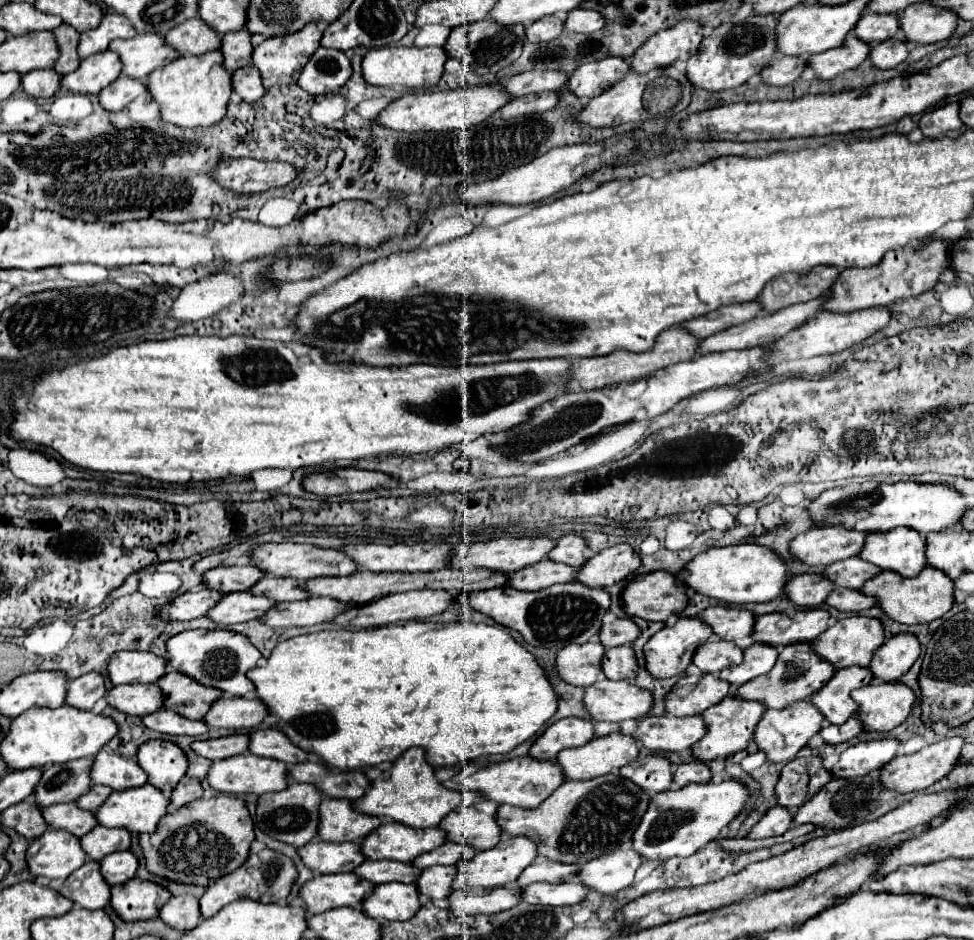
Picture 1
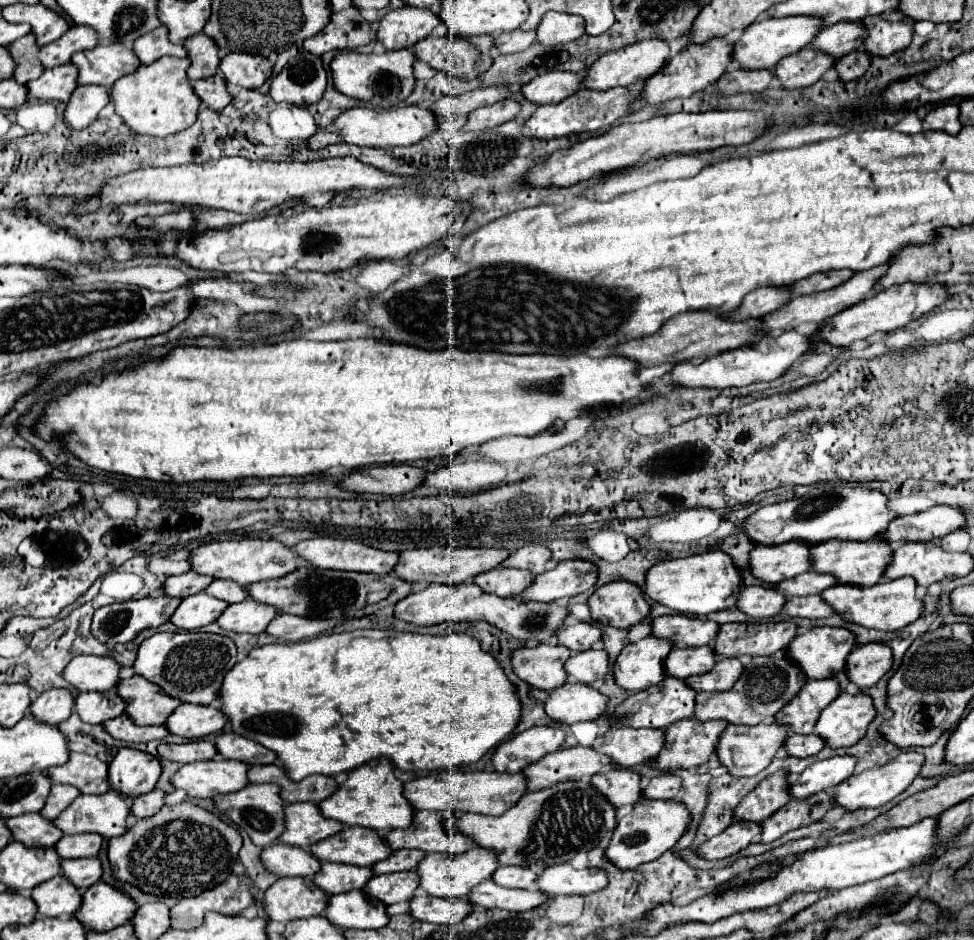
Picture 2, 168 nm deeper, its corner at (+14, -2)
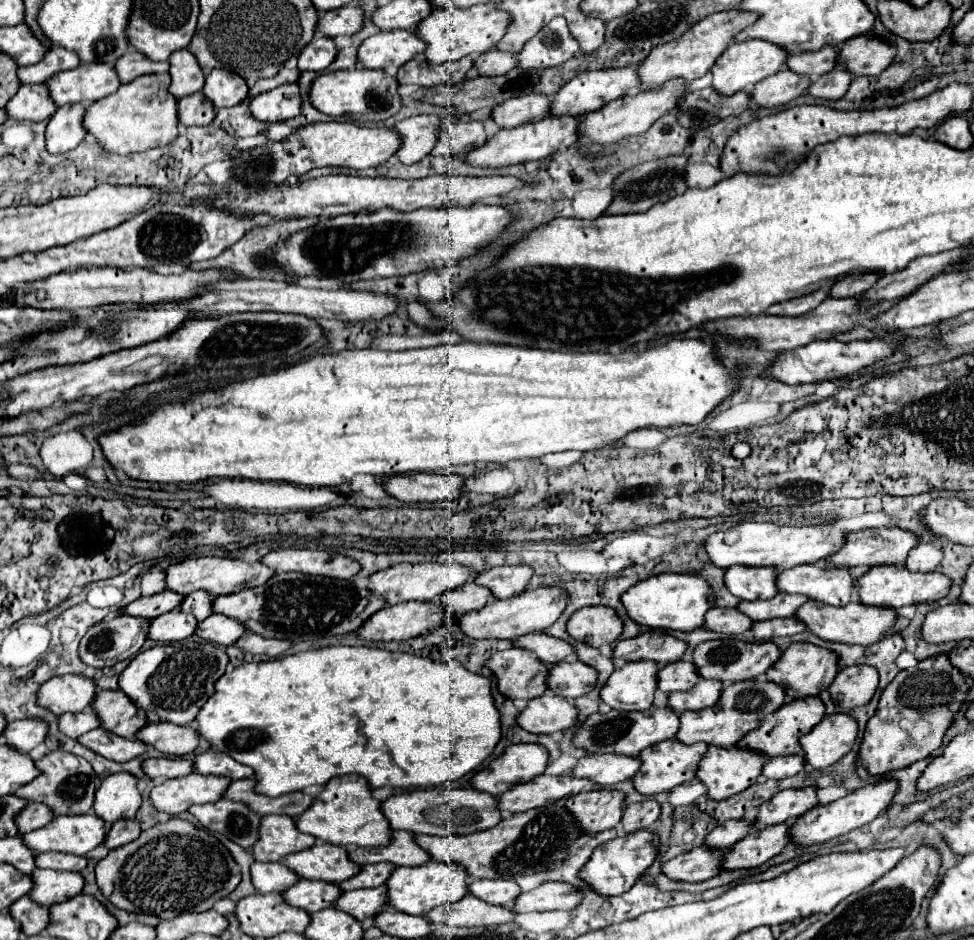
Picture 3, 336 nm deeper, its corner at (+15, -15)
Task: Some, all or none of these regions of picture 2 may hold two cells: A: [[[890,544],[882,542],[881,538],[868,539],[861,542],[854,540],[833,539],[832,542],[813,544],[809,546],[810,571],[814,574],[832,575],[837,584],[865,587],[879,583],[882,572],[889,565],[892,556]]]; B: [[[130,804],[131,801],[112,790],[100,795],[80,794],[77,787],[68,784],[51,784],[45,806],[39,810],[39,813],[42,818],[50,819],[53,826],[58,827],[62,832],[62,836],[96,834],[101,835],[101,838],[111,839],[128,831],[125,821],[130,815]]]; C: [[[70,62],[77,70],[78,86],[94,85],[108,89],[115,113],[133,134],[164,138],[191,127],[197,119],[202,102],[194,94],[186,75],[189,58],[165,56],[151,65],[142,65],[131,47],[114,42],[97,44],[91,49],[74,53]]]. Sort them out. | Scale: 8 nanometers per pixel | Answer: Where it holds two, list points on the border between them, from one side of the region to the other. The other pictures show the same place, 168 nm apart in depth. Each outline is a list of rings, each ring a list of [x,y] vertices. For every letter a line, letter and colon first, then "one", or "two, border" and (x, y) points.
A: one
B: two, border (79, 793), (65, 808), (51, 820)
C: two, border (141, 65), (134, 71), (121, 76), (109, 90)

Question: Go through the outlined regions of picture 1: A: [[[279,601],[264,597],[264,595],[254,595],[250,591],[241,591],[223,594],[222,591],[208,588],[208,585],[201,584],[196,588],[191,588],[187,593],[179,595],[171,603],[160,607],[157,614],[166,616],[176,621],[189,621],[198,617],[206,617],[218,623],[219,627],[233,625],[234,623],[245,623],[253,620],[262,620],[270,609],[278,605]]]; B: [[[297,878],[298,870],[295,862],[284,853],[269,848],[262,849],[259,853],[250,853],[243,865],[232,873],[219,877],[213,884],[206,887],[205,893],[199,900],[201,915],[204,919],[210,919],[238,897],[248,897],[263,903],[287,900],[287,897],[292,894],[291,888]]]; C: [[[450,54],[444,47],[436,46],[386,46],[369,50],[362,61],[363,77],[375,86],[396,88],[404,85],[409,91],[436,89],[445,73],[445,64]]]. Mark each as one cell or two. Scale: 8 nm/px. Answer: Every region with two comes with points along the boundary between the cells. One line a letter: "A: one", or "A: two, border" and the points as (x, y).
A: two, border (223, 594), (221, 599), (205, 614)
B: one
C: one

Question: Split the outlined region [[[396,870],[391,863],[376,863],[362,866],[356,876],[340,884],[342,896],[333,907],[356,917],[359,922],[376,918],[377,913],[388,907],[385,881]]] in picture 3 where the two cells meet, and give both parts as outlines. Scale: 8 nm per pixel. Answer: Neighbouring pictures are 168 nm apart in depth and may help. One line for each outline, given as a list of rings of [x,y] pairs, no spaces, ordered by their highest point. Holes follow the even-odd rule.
[[[376,863],[362,866],[356,876],[344,880],[340,884],[341,891],[351,891],[358,889],[369,889],[385,886],[385,881],[396,870],[396,865],[391,863]]]
[[[380,885],[369,889],[343,891],[333,907],[356,917],[359,922],[372,920],[377,913],[388,907],[387,887]]]

